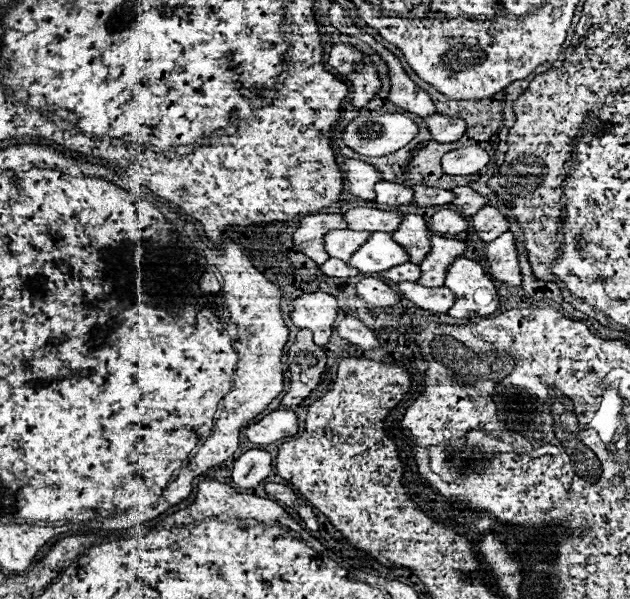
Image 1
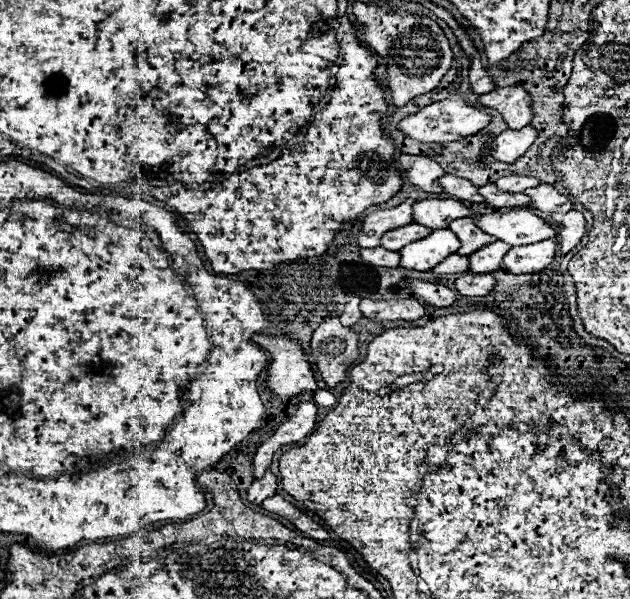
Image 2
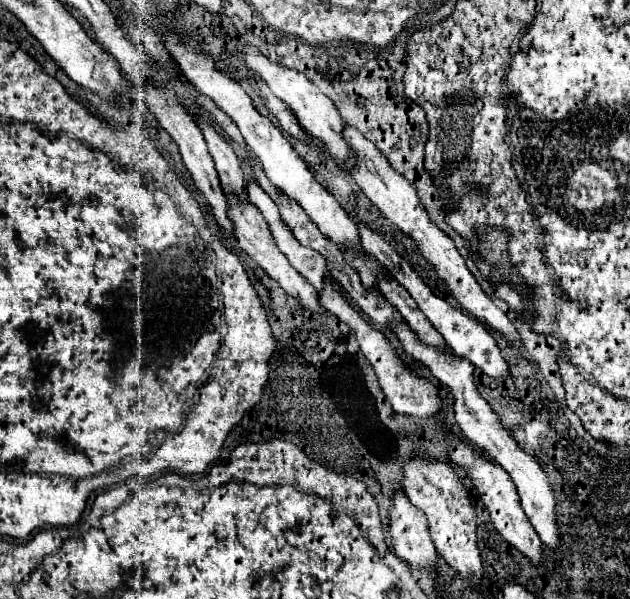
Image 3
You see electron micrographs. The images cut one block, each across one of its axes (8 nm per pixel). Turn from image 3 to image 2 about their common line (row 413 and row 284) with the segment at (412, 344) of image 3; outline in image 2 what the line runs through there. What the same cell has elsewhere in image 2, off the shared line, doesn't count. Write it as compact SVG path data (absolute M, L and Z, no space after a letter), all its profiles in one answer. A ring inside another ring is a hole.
M464 272L456 280L456 290L462 296L486 296L494 288L494 284L496 284L496 280L492 278L492 274L472 274L472 272Z

